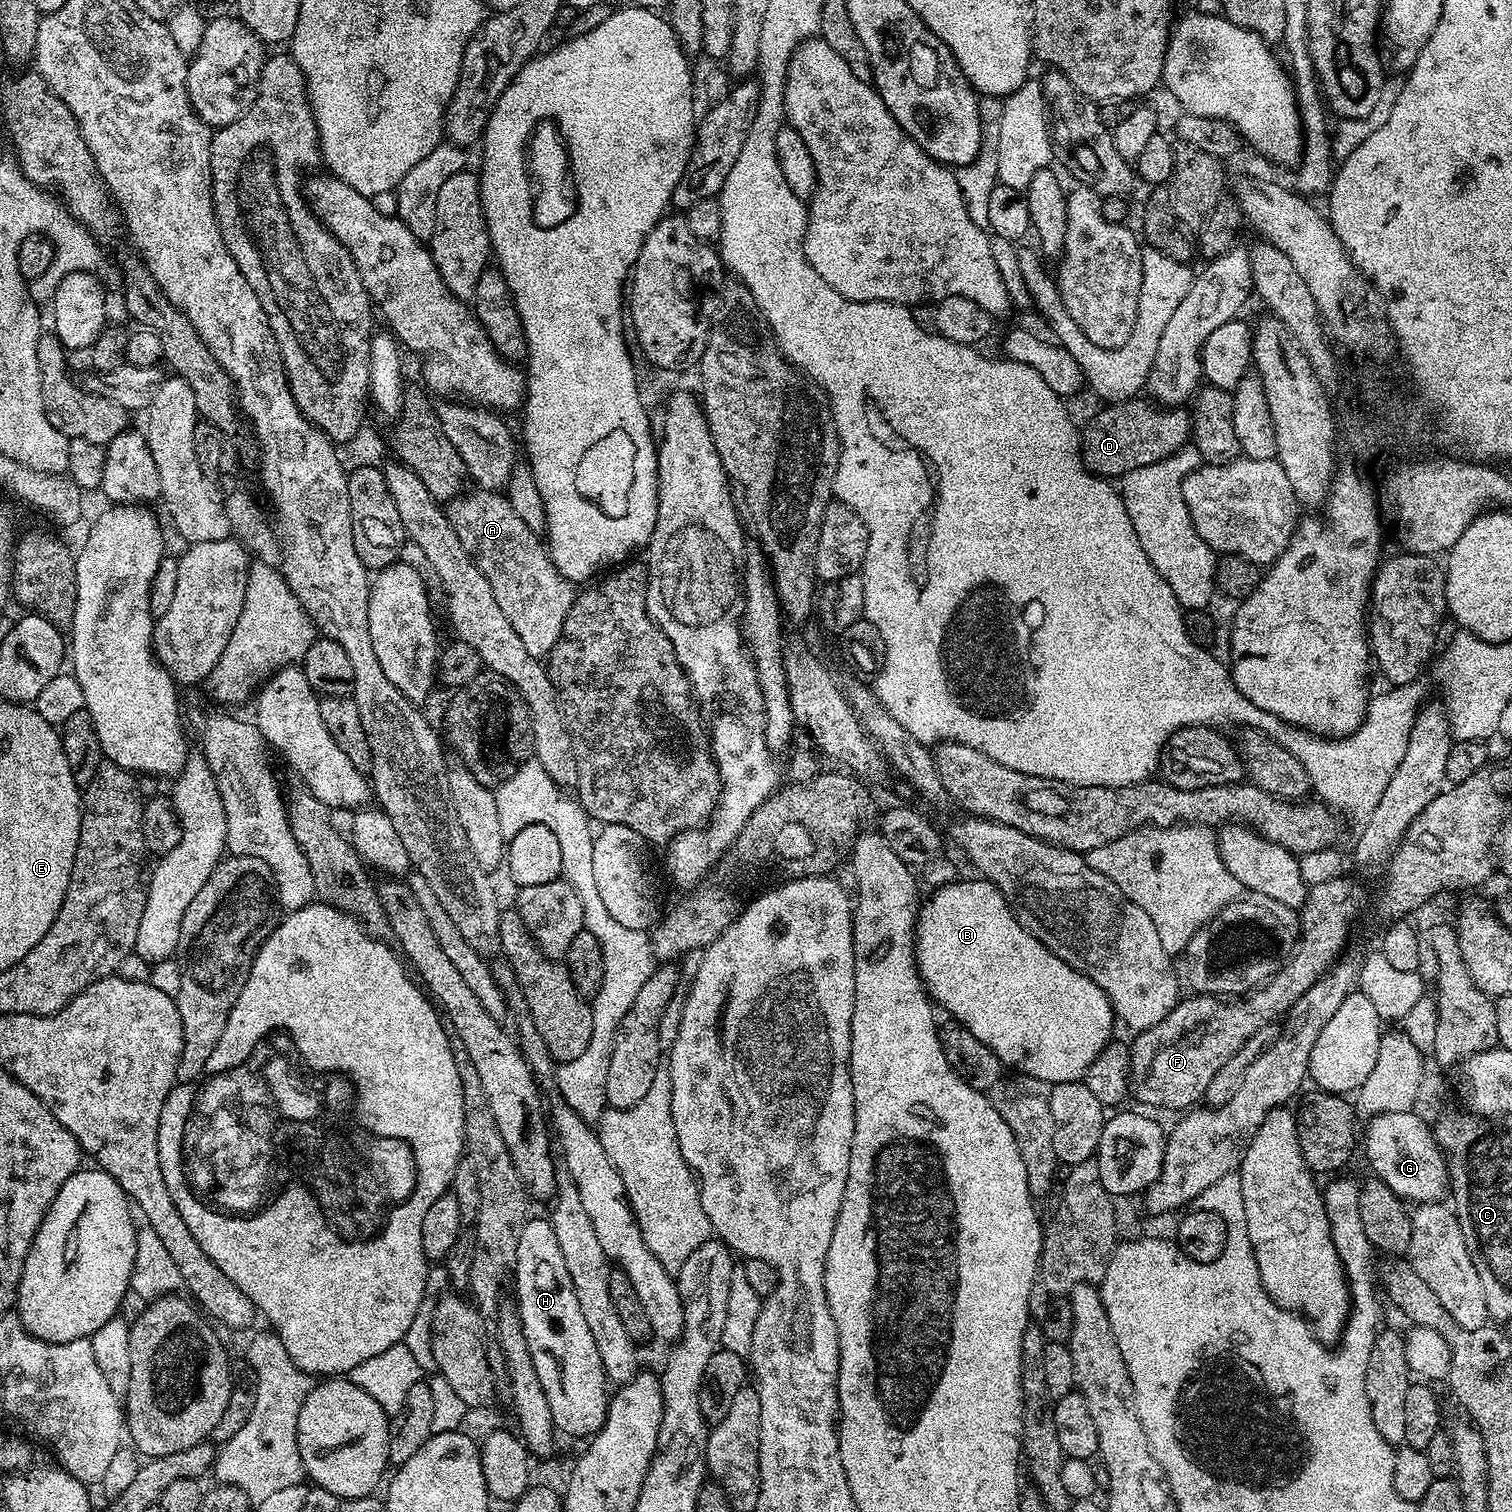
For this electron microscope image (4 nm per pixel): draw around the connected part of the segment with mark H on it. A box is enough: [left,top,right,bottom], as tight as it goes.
[514,1218,610,1438]

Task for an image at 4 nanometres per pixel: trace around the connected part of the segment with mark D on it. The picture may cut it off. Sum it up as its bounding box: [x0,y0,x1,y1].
[1080,398,1191,478]

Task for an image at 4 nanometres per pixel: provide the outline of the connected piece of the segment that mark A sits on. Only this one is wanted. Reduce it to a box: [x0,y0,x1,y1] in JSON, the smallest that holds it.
[446,487,574,657]

